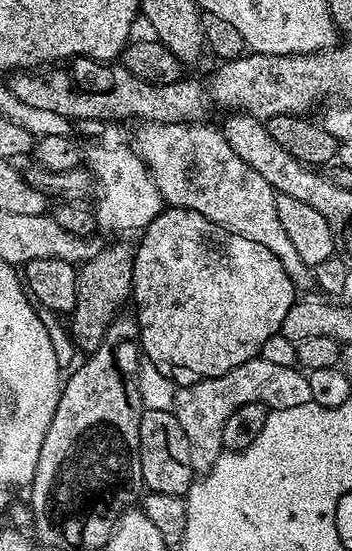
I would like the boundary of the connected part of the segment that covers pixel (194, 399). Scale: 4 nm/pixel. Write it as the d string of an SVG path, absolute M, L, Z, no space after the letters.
M255 358L228 370L228 374L210 376L195 384L181 385L174 393L172 411L176 422L184 429L188 438L188 450L192 453L195 473L205 474L222 456L224 451L224 422L240 410L240 406L263 404L267 410L304 406L313 401L311 377L297 367L278 366Z

